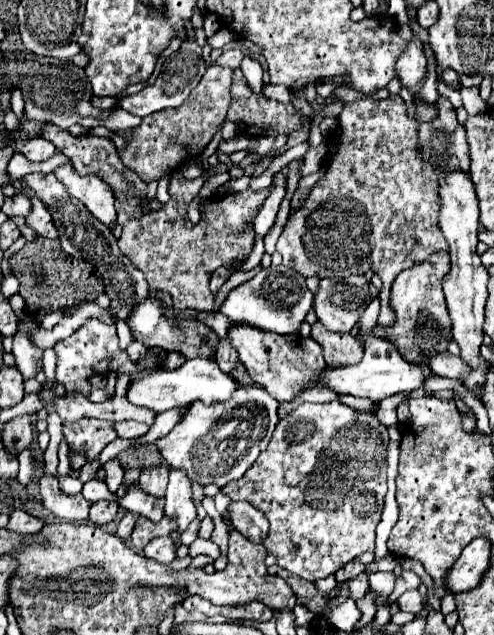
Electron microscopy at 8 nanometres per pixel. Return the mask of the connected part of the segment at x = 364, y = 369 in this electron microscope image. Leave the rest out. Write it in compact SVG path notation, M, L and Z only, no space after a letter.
M374 299L358 319L358 329L365 339L364 359L358 365L344 367L344 371L332 371L330 367L326 367L320 375L318 385L330 387L336 393L348 393L348 395L354 395L354 397L368 397L372 401L382 401L384 397L390 397L390 395L396 395L396 393L416 391L430 377L436 375L430 367L420 367L420 365L404 361L404 357L396 353L394 345L390 345L390 343L386 343L386 341L382 341L374 335L378 311L380 311L380 303L378 303L378 299Z

